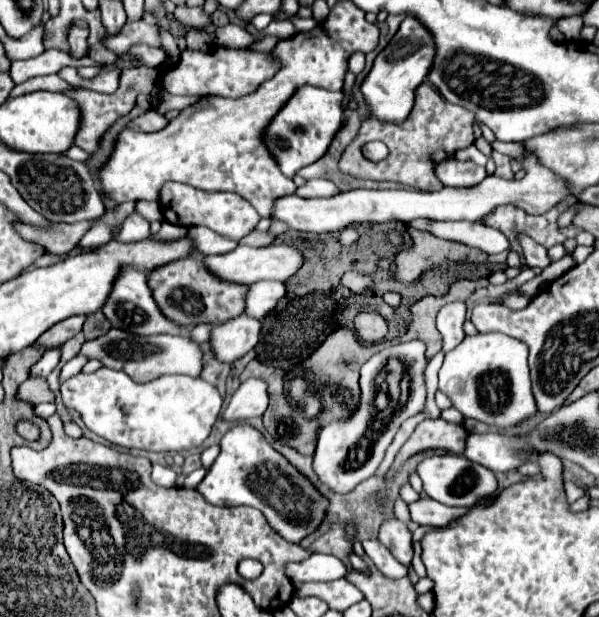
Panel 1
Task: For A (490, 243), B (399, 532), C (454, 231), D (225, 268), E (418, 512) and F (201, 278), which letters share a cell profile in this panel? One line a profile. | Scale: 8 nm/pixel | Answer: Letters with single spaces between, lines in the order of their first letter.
A C
B
D
E
F

